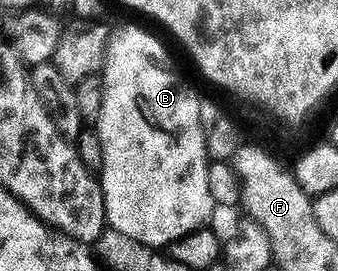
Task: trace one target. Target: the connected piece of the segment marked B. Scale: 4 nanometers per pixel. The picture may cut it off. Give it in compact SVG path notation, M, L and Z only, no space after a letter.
M123 26L111 35L111 41L107 43L107 60L103 64L101 79L103 78L103 103L99 106L99 126L97 133L101 142L101 150L104 153L104 164L101 171L101 185L105 196L105 212L107 224L112 231L136 241L137 244L159 252L162 248L169 248L177 240L189 236L193 232L204 229L207 222L217 213L217 207L213 200L213 192L209 192L209 168L211 162L207 157L207 145L205 144L205 132L201 124L201 104L204 99L185 79L179 75L175 62L171 59L169 51L163 47L163 42L155 34L142 30L139 26Z

